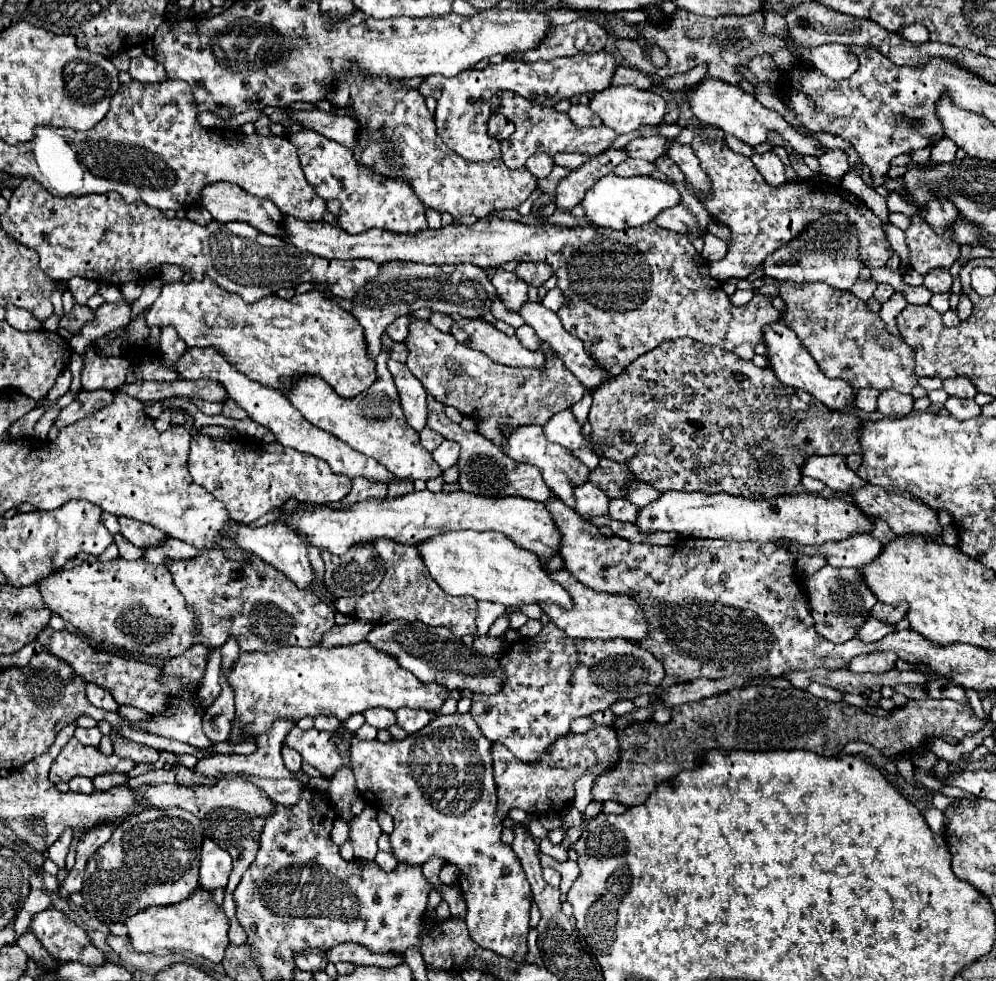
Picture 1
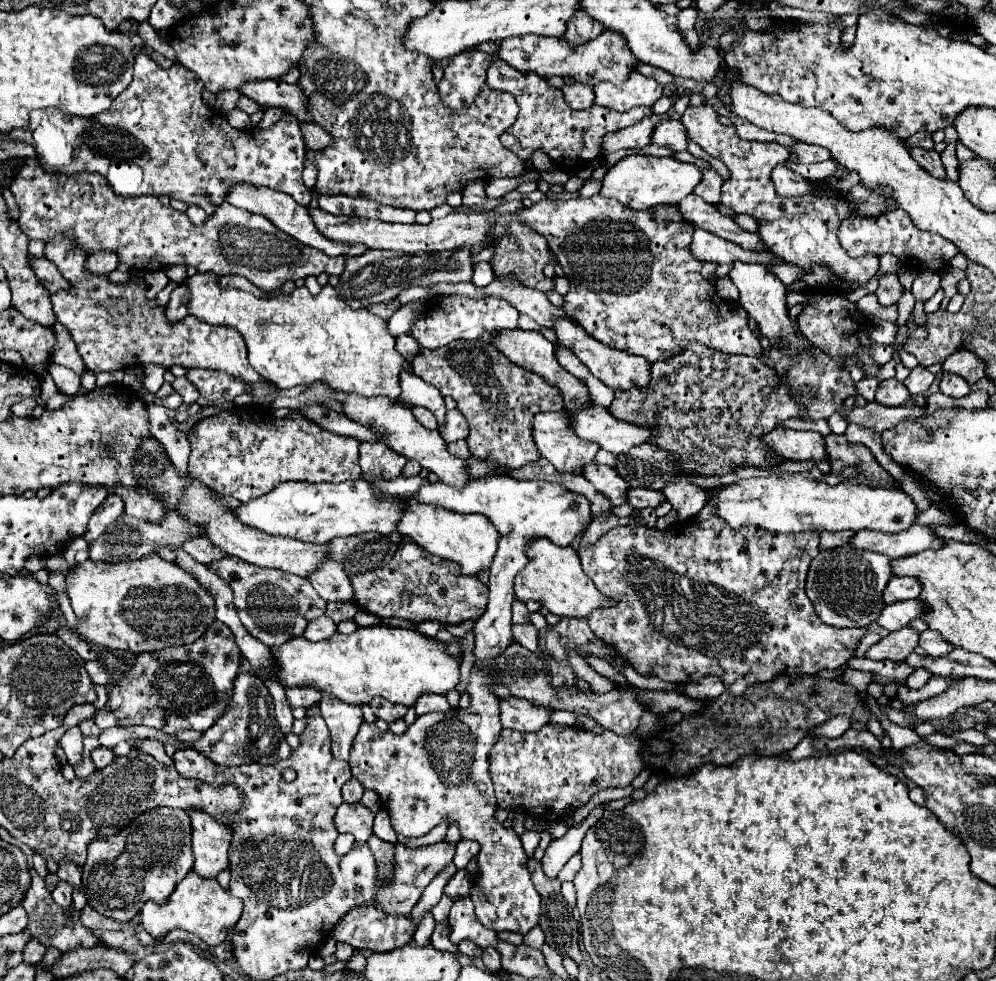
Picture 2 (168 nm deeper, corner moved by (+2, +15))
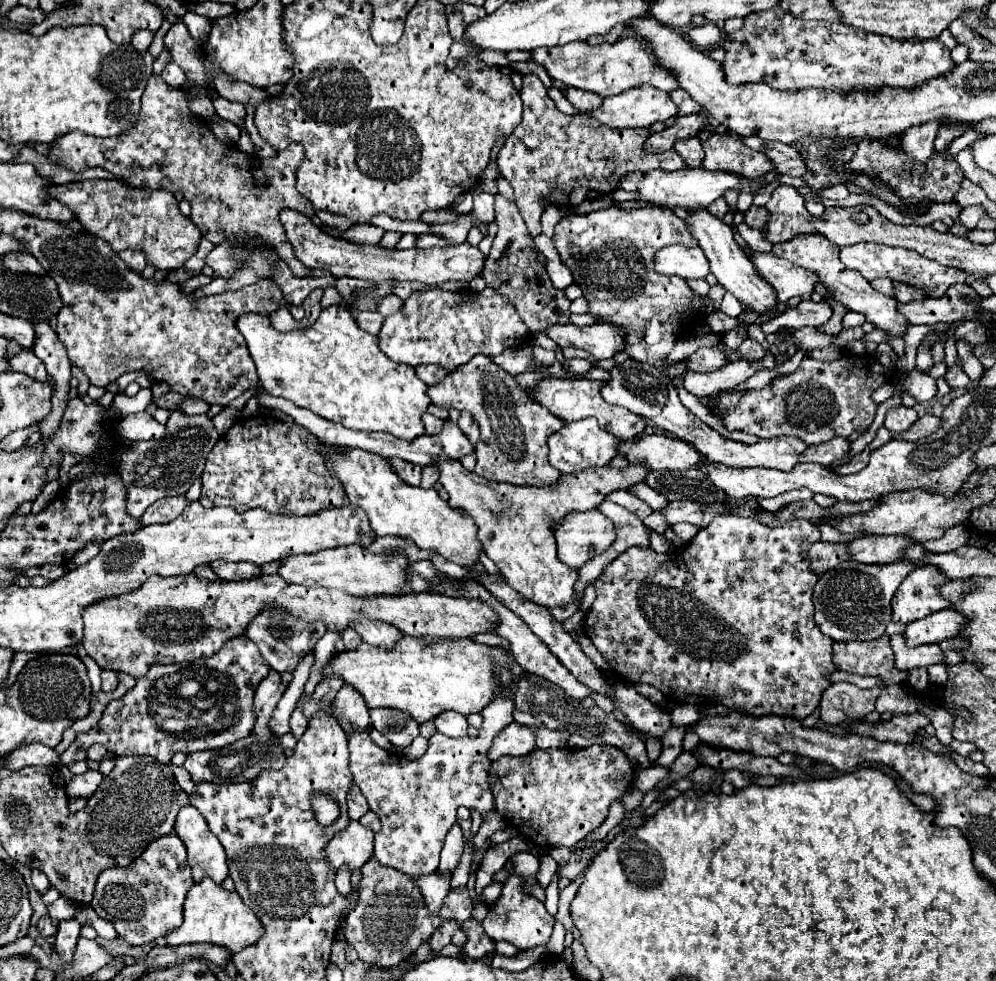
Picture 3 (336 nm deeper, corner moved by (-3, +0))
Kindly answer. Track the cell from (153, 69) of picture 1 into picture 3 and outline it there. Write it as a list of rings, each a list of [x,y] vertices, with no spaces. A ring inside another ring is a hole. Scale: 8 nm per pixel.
[[[169,63],[169,65],[163,69],[161,77],[163,77],[163,81],[167,81],[167,83],[173,85],[173,87],[183,87],[183,81],[185,81],[183,69],[181,69],[179,65],[175,65],[175,63]]]

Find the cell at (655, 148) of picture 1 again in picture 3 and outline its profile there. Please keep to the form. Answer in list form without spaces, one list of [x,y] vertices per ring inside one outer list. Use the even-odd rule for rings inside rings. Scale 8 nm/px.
[[[699,137],[679,139],[673,149],[683,157],[683,161],[687,163],[687,167],[701,167],[701,161],[703,161],[703,147],[701,147]]]

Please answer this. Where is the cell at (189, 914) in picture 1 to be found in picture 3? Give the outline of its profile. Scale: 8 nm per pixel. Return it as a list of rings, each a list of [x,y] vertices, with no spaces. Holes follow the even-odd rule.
[[[203,879],[201,883],[195,883],[187,891],[185,899],[185,919],[183,925],[167,931],[165,941],[167,945],[183,945],[183,943],[211,943],[225,947],[231,953],[241,951],[243,947],[257,943],[259,935],[263,933],[263,927],[255,913],[243,905],[239,895],[235,891],[225,891],[221,885],[217,885],[213,879]]]

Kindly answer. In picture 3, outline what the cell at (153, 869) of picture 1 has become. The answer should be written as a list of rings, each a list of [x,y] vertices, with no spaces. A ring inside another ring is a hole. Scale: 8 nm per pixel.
[[[169,833],[151,841],[147,849],[127,867],[105,869],[97,879],[91,907],[101,919],[115,925],[115,931],[123,941],[143,945],[181,925],[183,901],[191,887],[193,877],[187,863],[185,845],[177,833]]]

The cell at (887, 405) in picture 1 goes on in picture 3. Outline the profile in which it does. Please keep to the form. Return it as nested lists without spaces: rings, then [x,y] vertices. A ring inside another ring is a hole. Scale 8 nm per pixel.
[[[899,405],[899,407],[893,407],[893,409],[887,411],[885,427],[887,427],[891,433],[899,433],[899,431],[911,427],[917,419],[919,419],[919,415],[917,415],[917,411],[915,411],[913,407]]]

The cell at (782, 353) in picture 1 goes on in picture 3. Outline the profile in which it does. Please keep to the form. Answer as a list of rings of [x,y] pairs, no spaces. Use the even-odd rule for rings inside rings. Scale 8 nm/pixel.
[[[707,209],[693,211],[687,223],[689,223],[689,231],[695,235],[695,239],[699,241],[699,247],[705,251],[711,263],[711,273],[727,291],[731,291],[741,301],[743,307],[751,307],[753,313],[757,315],[765,315],[777,307],[777,291],[759,275],[755,265],[739,249],[739,245],[733,239],[733,229],[729,225],[725,225],[721,219],[715,219]]]

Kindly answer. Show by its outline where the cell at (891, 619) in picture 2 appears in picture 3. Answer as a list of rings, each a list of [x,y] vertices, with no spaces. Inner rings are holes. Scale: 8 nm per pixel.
[[[943,609],[935,615],[907,623],[903,637],[907,647],[917,647],[925,643],[937,643],[941,639],[951,639],[959,633],[959,627],[963,627],[963,615],[951,609]]]

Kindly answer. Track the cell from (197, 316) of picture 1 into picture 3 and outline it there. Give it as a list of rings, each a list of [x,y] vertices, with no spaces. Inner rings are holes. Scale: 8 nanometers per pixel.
[[[341,305],[325,307],[319,319],[305,329],[295,329],[289,333],[277,331],[269,317],[259,313],[241,315],[235,323],[239,333],[247,341],[247,349],[251,359],[257,365],[257,375],[261,387],[277,397],[285,397],[299,407],[305,407],[319,417],[325,417],[333,423],[341,423],[349,429],[357,431],[387,431],[401,439],[415,439],[423,433],[421,415],[427,411],[431,399],[427,399],[427,385],[415,375],[413,367],[391,361],[381,349],[379,339],[367,331],[363,331],[351,313]]]

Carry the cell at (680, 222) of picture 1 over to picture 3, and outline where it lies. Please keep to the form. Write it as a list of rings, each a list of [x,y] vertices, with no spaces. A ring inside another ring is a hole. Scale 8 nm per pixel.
[[[749,249],[747,255],[755,263],[757,271],[779,291],[779,303],[785,303],[791,297],[807,297],[815,291],[817,279],[813,271],[795,267],[787,259],[779,259],[773,253]]]

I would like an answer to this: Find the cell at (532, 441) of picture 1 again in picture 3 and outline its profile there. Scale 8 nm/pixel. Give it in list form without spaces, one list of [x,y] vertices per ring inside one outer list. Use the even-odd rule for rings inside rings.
[[[581,419],[573,423],[565,423],[557,433],[549,437],[549,463],[561,475],[573,475],[579,471],[587,471],[591,467],[605,467],[615,455],[615,445],[619,443],[607,431],[603,431],[595,419]]]

